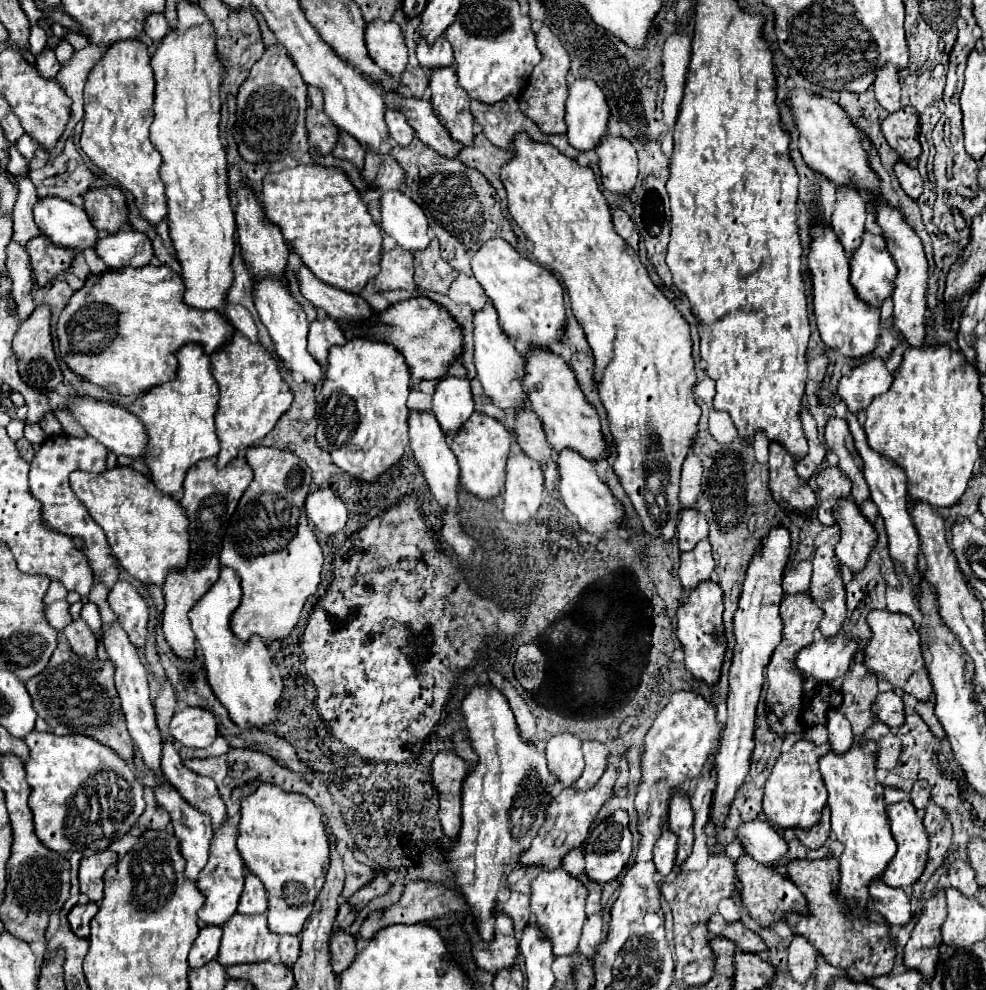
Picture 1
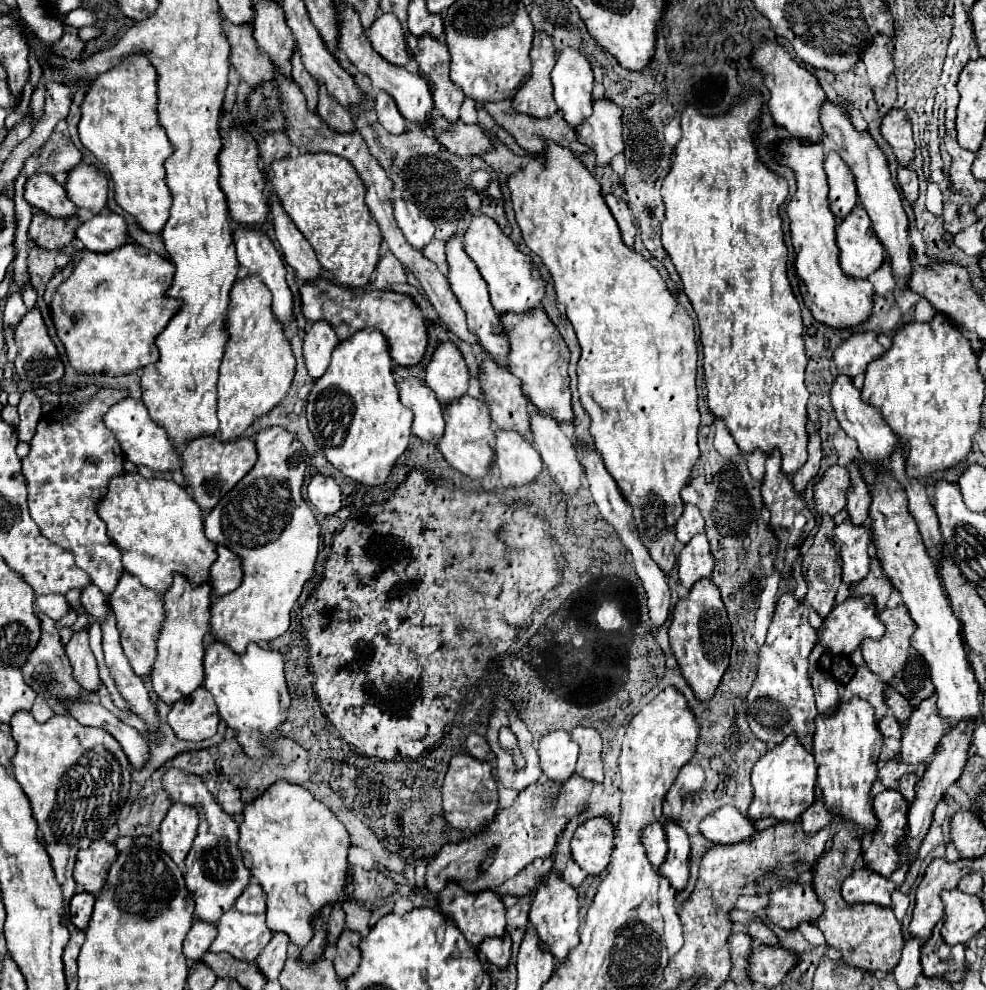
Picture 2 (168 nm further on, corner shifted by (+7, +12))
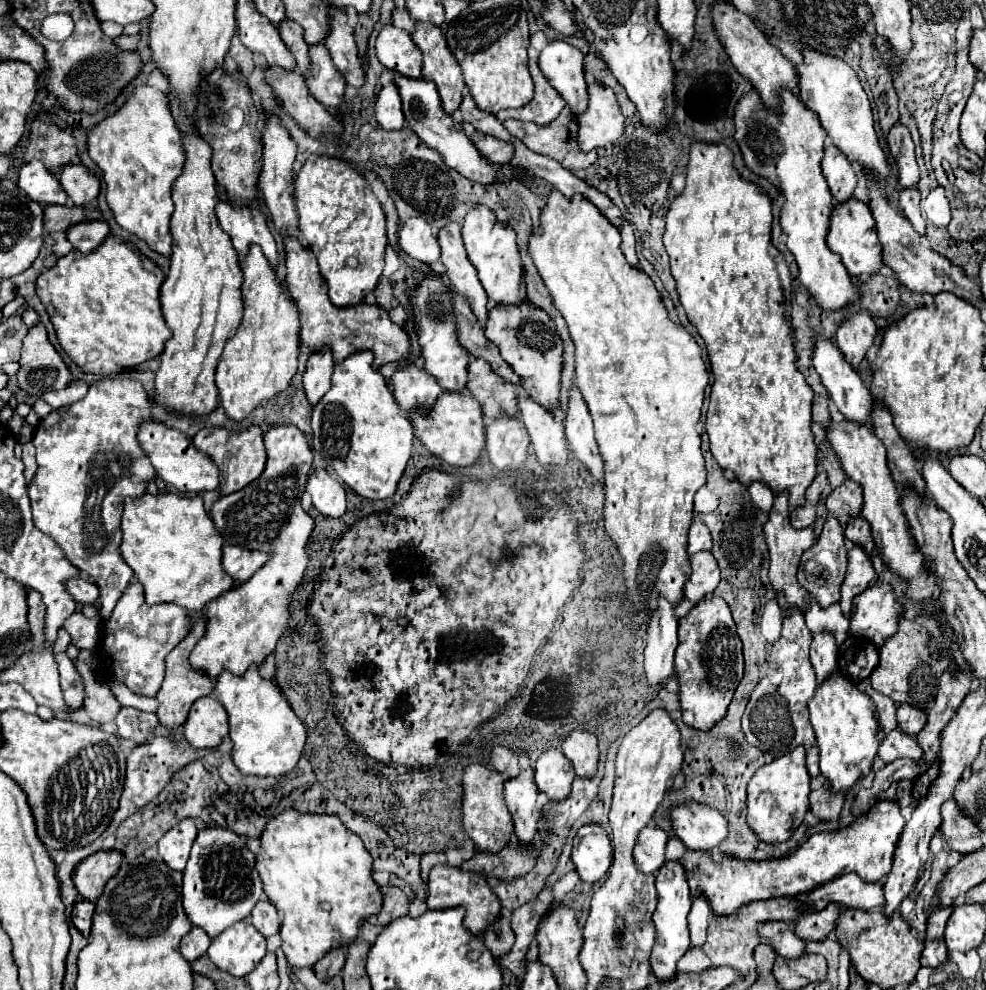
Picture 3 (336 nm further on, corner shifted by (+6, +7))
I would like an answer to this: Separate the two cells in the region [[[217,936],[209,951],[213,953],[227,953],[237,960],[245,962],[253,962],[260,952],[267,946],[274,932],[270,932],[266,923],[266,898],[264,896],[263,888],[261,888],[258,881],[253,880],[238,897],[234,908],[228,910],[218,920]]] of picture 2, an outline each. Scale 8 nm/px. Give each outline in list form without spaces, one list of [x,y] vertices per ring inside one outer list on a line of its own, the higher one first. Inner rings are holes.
[[[253,880],[238,897],[234,907],[243,914],[266,913],[266,898],[258,881]]]
[[[235,907],[221,916],[216,928],[217,936],[209,951],[227,953],[245,962],[255,961],[274,933],[267,927],[266,913],[243,914]]]

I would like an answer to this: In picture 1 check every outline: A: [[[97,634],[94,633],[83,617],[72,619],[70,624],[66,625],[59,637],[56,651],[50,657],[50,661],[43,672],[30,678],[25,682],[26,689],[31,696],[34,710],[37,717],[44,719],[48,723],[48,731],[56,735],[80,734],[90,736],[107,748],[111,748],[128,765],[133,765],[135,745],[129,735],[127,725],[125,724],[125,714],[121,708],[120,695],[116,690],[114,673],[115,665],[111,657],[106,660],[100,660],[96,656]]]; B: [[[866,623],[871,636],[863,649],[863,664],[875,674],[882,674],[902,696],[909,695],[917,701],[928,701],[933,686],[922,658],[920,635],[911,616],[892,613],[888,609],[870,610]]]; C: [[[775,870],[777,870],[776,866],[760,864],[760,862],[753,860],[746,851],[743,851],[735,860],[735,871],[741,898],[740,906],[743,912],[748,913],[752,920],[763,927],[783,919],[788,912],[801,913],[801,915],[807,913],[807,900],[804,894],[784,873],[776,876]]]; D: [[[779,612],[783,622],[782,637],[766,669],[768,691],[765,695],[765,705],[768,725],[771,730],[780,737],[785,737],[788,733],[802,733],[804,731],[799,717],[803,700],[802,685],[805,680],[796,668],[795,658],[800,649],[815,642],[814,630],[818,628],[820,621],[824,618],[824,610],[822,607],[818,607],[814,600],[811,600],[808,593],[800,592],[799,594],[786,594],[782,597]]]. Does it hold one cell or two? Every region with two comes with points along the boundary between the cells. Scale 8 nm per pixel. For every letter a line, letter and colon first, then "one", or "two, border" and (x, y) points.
A: two, border (61, 636), (66, 640), (70, 649), (81, 657), (96, 657)
B: one
C: one
D: one

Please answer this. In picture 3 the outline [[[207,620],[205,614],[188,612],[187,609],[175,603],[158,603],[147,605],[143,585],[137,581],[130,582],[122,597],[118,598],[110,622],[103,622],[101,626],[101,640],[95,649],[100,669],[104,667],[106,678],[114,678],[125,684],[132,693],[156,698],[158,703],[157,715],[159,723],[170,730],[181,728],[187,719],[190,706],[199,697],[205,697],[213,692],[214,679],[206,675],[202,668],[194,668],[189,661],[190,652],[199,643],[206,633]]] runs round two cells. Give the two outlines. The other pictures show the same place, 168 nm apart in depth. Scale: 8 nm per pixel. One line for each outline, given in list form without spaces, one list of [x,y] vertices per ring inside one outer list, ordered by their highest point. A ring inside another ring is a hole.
[[[137,581],[130,582],[122,597],[118,598],[110,622],[103,622],[101,626],[101,640],[95,652],[100,669],[106,669],[104,677],[119,680],[136,695],[154,698],[165,676],[167,653],[190,630],[189,614],[187,609],[175,603],[147,605],[143,585]]]
[[[191,612],[189,614],[189,623],[190,630],[187,630],[187,635],[166,655],[165,676],[162,686],[155,696],[158,703],[160,703],[157,709],[158,711],[155,713],[159,723],[175,731],[181,728],[183,722],[186,721],[193,701],[196,701],[199,697],[210,695],[213,692],[214,679],[206,675],[202,668],[194,668],[189,661],[190,652],[193,652],[194,646],[201,641],[206,633],[207,620],[205,614]]]

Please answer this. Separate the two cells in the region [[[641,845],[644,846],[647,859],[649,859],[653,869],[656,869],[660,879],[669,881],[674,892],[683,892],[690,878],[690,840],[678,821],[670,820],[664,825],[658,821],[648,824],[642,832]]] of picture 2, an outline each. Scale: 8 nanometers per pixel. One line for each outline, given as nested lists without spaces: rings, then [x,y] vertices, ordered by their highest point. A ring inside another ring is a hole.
[[[670,820],[664,824],[667,835],[667,856],[660,868],[656,869],[660,879],[669,881],[674,892],[685,890],[689,880],[690,840],[678,821]]]
[[[658,821],[648,824],[642,832],[641,845],[644,846],[647,859],[649,859],[653,869],[660,868],[668,851],[664,825]]]

